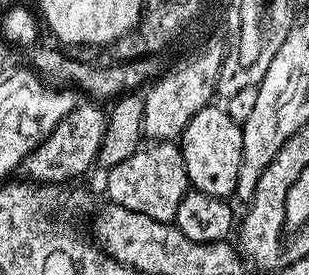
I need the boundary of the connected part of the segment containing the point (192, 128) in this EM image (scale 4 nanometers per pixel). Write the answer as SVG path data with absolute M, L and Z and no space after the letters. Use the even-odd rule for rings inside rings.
M211 103L201 109L188 123L180 138L180 148L186 180L197 192L213 197L234 197L236 175L240 175L240 151L242 150L242 127L226 114L225 108Z

